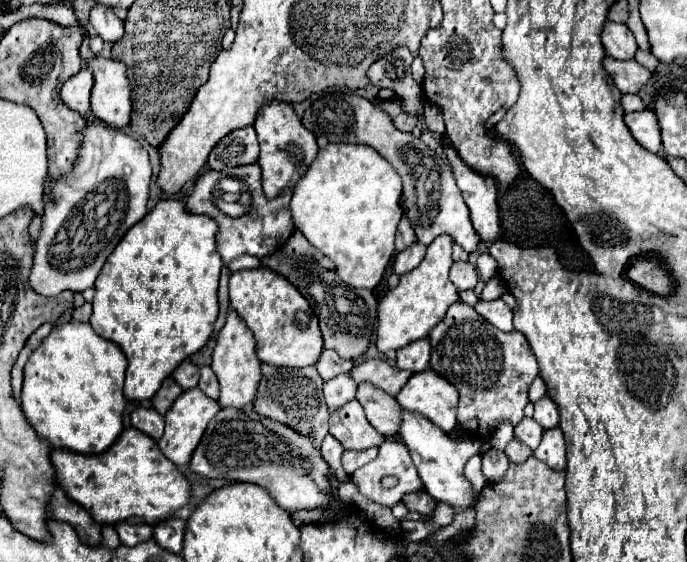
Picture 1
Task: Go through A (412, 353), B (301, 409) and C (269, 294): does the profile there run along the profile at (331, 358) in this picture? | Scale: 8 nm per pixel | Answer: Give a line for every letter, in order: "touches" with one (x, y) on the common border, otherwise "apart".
A: apart
B: touches (319, 373)
C: touches (318, 357)

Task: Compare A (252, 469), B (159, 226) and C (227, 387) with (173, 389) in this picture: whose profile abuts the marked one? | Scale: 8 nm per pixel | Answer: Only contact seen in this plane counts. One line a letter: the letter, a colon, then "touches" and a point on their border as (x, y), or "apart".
A: apart
B: touches (160, 386)
C: apart

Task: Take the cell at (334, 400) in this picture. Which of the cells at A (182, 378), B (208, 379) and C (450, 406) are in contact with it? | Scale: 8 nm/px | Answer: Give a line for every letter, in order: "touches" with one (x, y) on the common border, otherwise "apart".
A: apart
B: apart
C: apart

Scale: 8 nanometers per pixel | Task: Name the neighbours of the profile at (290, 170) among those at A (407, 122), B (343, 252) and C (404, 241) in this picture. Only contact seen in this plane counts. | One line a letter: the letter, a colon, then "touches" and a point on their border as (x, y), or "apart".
A: apart
B: touches (306, 170)
C: apart

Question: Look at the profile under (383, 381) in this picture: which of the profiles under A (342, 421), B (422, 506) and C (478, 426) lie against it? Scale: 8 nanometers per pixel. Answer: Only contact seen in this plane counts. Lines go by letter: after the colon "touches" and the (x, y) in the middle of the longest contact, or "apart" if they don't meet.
A: apart
B: apart
C: apart

